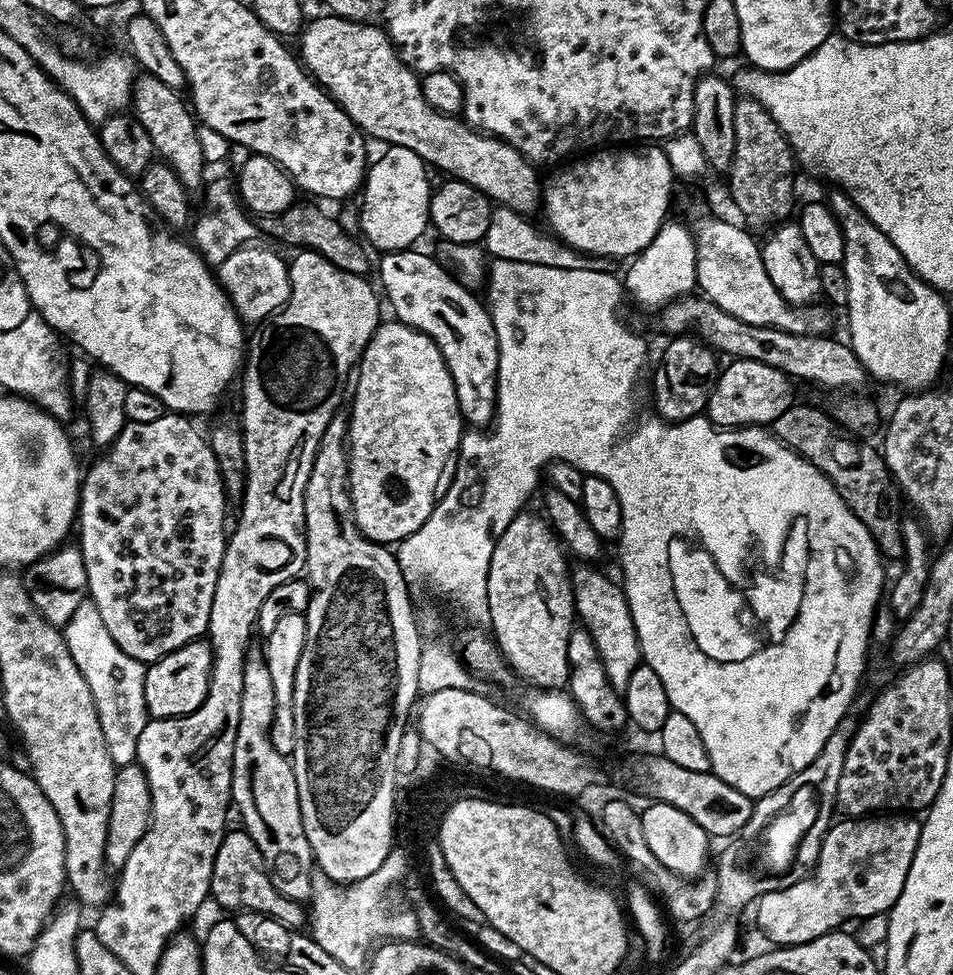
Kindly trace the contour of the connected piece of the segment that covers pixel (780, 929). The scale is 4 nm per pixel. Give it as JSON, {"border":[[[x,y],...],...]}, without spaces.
{"border":[[[876,814],[871,818],[840,818],[829,827],[828,833],[824,835],[824,841],[820,844],[820,857],[816,859],[816,867],[811,873],[799,880],[797,884],[791,884],[785,888],[779,888],[773,892],[768,892],[755,901],[756,922],[762,927],[763,934],[776,946],[802,945],[806,942],[813,941],[814,938],[821,937],[822,934],[833,932],[844,926],[844,922],[852,918],[868,918],[878,914],[887,913],[888,909],[894,906],[894,902],[898,902],[898,894],[902,894],[902,886],[906,882],[906,874],[910,870],[910,862],[914,858],[914,850],[918,846],[918,838],[920,837],[921,821],[911,820],[913,817],[908,814]]]}

